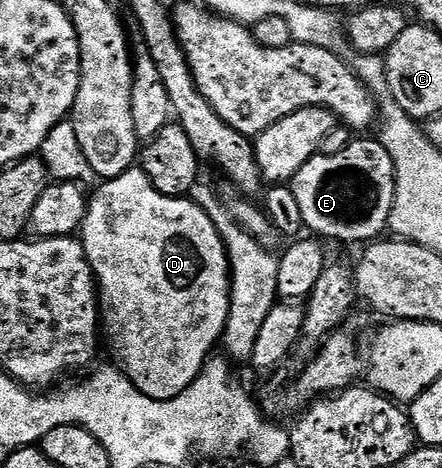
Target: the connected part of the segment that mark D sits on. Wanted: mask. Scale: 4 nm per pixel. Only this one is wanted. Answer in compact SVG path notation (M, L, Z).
M132 166L112 180L103 180L95 196L90 197L87 206L87 217L83 220L81 239L83 249L91 263L95 275L95 282L99 286L99 307L101 309L101 328L105 333L105 344L111 347L111 356L120 372L123 372L133 382L141 394L154 400L171 400L180 396L191 383L197 379L208 357L216 351L217 345L222 341L223 332L230 314L231 300L231 266L228 260L226 246L215 228L214 222L205 214L201 206L197 206L190 198L166 196L161 194L149 182L143 173L142 167Z

